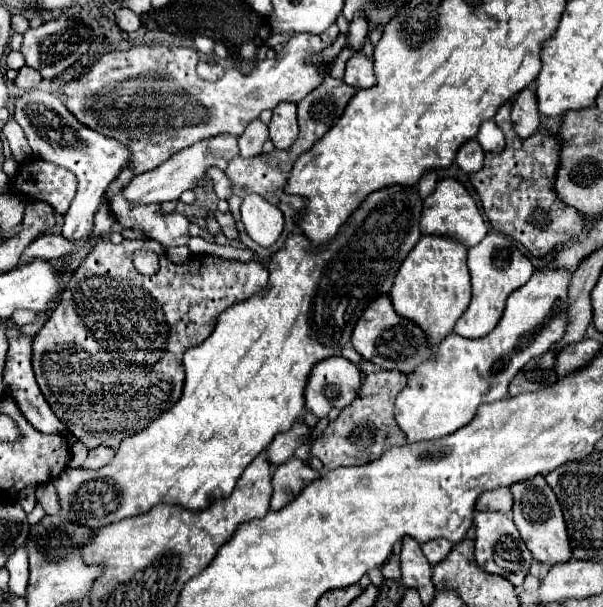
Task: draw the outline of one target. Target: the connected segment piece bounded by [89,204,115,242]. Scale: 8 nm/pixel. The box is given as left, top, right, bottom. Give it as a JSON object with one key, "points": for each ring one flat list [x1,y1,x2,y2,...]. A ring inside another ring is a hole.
{"points":[[103,204,103,206,99,208,99,212,95,214,95,228,93,228,93,234,91,234,89,242,93,242,95,238,101,238,101,236,105,236,105,234,109,234,113,222,115,222,115,218,111,216,109,206]]}

